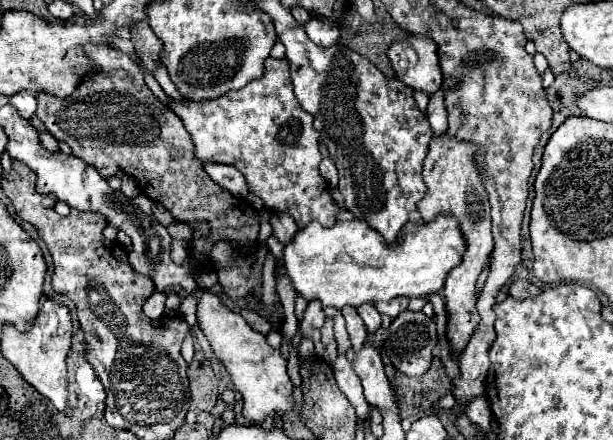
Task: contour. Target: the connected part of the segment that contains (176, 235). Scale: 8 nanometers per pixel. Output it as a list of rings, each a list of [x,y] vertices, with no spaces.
[[[173,221],[173,223],[167,227],[167,231],[169,231],[169,235],[171,235],[173,239],[181,239],[181,241],[191,239],[191,229],[189,229],[189,225],[187,225],[187,223]]]

